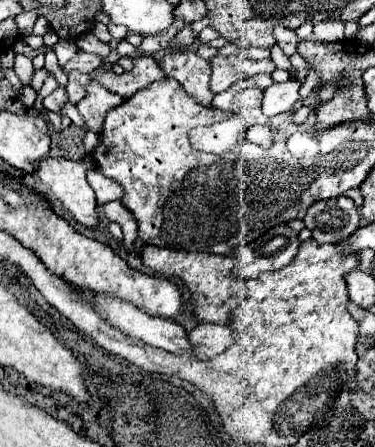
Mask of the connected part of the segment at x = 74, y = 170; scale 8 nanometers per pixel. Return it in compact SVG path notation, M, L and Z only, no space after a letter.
M47 157L39 163L35 177L47 185L61 201L63 209L81 225L97 223L97 203L91 185L85 179L87 165L63 157Z

